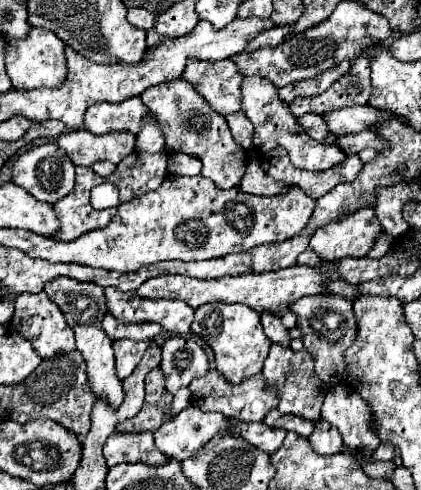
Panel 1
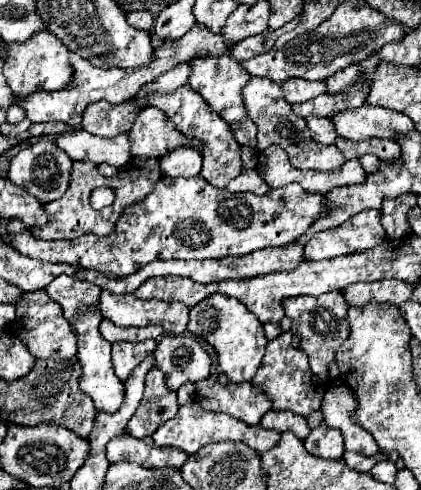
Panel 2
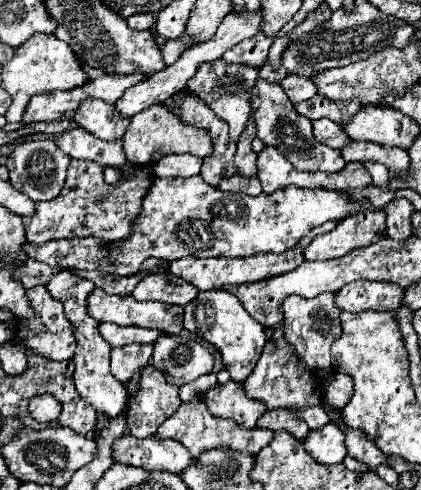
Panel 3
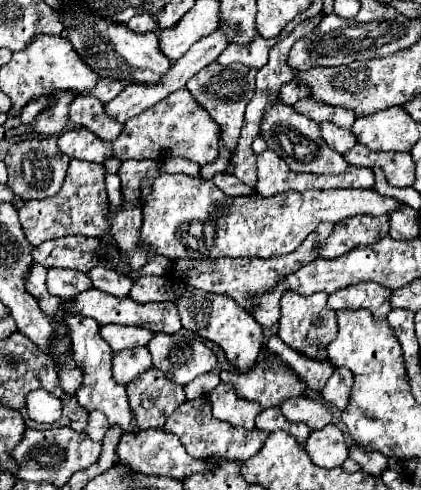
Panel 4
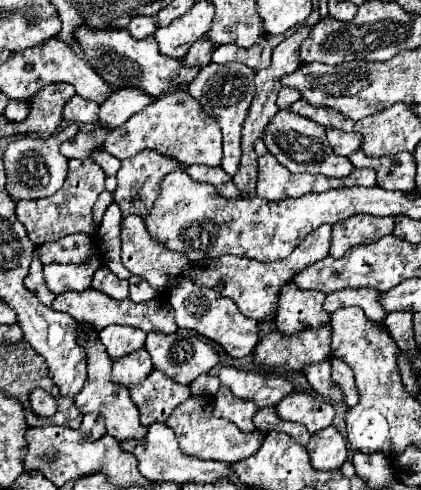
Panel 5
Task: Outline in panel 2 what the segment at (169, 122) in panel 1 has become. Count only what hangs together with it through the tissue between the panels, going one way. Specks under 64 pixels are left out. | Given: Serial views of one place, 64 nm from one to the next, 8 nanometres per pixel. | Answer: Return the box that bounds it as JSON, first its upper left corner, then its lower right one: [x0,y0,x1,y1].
[146,84,242,188]

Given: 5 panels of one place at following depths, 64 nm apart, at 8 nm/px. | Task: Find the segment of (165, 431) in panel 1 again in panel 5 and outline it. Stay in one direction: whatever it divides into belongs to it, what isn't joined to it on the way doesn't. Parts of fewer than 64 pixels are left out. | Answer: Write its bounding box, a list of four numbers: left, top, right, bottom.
[166,396,266,464]

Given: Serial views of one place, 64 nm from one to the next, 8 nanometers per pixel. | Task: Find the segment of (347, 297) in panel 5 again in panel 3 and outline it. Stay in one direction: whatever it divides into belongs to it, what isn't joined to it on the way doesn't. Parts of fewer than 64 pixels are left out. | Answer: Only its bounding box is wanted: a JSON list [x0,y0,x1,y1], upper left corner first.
[336,282,404,312]

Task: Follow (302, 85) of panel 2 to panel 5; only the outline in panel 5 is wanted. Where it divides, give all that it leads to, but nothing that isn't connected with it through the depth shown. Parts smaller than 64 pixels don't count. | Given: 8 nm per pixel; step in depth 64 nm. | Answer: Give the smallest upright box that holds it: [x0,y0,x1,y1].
[278,86,302,108]

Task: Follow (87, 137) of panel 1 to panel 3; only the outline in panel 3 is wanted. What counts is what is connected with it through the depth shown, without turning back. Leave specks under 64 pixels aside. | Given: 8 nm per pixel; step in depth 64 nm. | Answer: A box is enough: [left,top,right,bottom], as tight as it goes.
[56,128,126,168]

